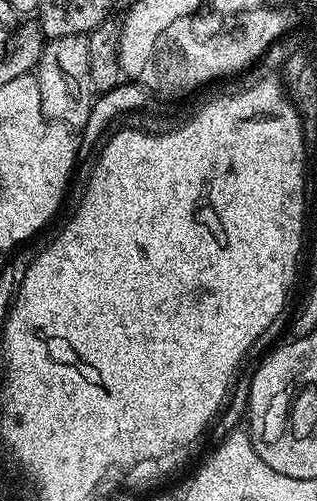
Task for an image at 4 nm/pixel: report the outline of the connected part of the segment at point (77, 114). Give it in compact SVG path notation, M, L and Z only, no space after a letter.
M66 35L53 37L47 42L40 56L34 76L42 97L42 111L49 121L61 121L73 131L84 128L94 100L90 83L90 47L87 36Z

